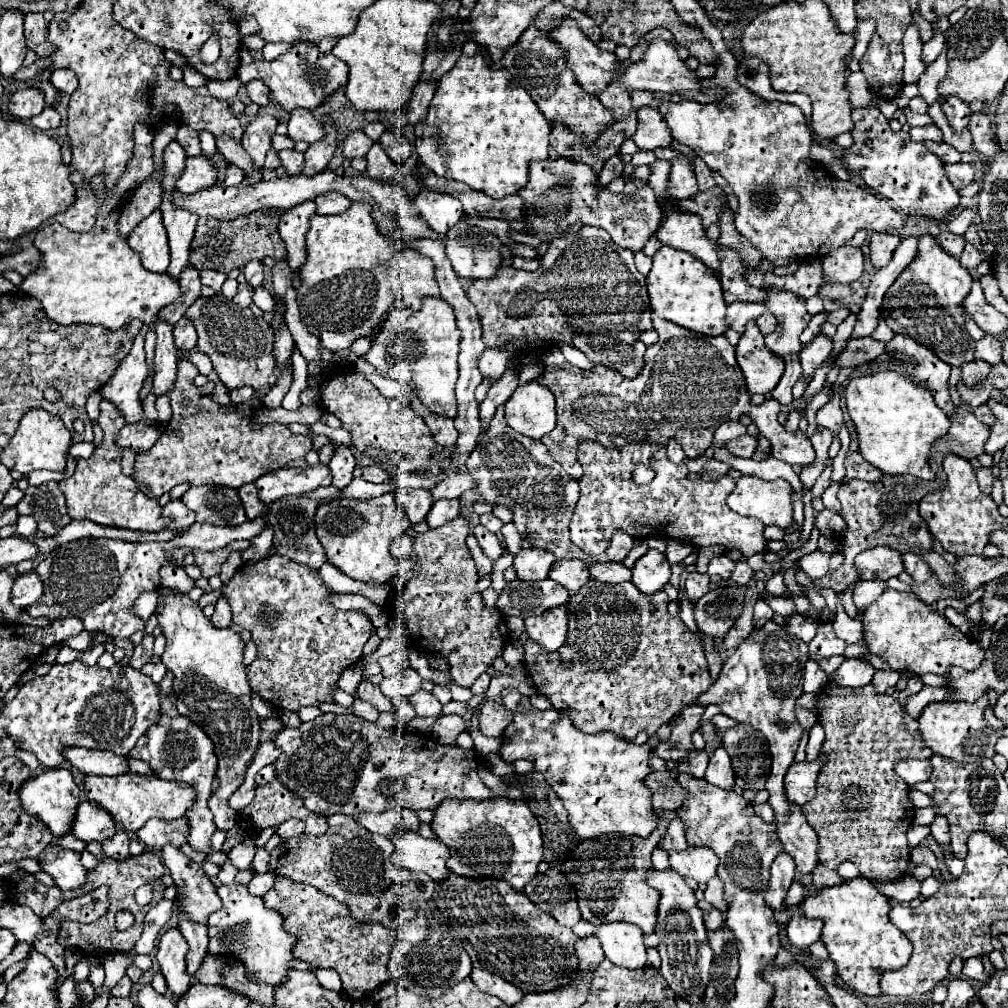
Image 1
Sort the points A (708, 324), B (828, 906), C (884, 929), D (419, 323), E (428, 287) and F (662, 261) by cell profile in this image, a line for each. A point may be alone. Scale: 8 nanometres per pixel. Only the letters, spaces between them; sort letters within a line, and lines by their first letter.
A F
B C
D
E

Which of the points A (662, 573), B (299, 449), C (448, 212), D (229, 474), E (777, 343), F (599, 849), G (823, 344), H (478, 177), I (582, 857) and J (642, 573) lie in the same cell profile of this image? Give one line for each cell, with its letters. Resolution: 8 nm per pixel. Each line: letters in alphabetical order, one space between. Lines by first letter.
A J
B D
C
E
F I
G
H

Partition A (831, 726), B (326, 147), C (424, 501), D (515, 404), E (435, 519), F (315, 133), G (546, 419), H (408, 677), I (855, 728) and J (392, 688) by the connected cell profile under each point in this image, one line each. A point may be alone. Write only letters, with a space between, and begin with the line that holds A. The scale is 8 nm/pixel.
A I
B
C
D G
E
F
H J

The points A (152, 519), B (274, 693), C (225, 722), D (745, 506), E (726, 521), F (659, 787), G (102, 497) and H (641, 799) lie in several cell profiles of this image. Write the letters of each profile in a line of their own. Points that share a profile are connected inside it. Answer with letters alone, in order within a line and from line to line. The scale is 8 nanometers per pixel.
A G
B
C
D
E
F
H

